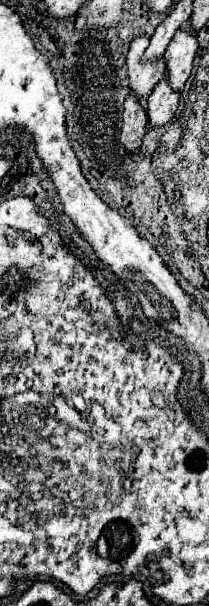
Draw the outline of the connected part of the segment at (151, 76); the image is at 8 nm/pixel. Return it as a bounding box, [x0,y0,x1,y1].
[128,35,166,99]

